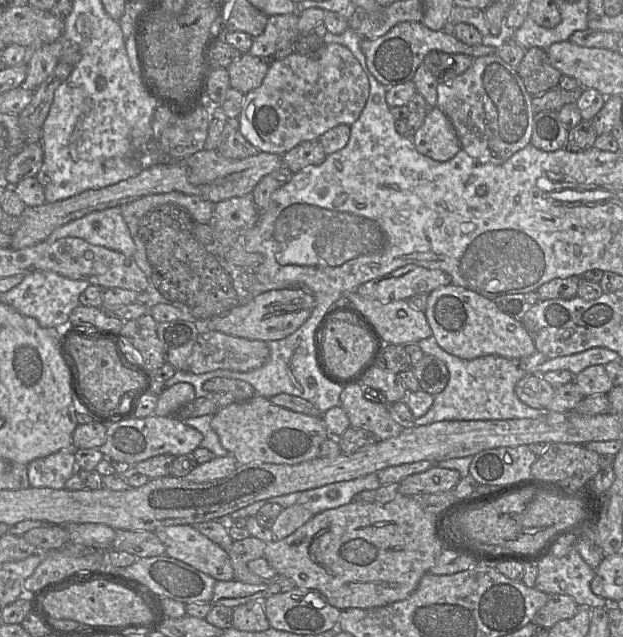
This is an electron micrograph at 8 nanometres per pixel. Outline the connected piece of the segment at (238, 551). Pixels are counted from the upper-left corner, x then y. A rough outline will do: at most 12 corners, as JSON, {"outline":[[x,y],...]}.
{"outline":[[252,536],[233,541],[227,554],[235,580],[265,582],[248,563],[264,557],[266,542]]}

